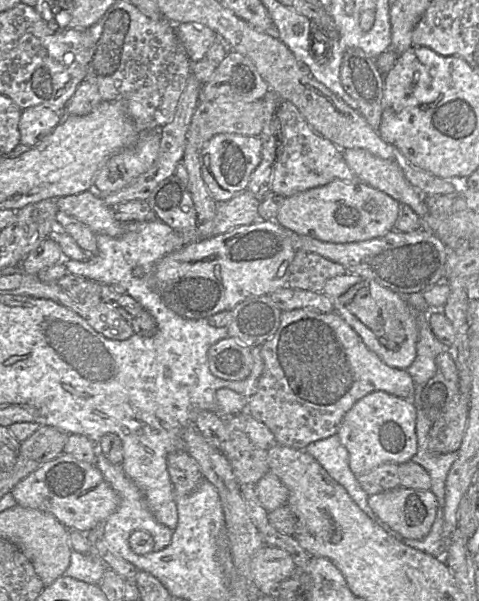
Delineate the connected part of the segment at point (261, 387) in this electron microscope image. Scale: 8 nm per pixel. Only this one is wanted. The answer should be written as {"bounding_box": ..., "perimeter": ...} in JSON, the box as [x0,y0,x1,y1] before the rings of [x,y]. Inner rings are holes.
{"bounding_box":[246,308,414,450],"perimeter":[[[302,308],[281,312],[280,325],[274,336],[260,347],[260,355],[263,371],[246,411],[272,432],[278,444],[294,449],[305,450],[315,441],[336,435],[345,414],[370,393],[384,391],[411,401],[414,396],[409,372],[384,363],[335,310],[323,313]]]}

